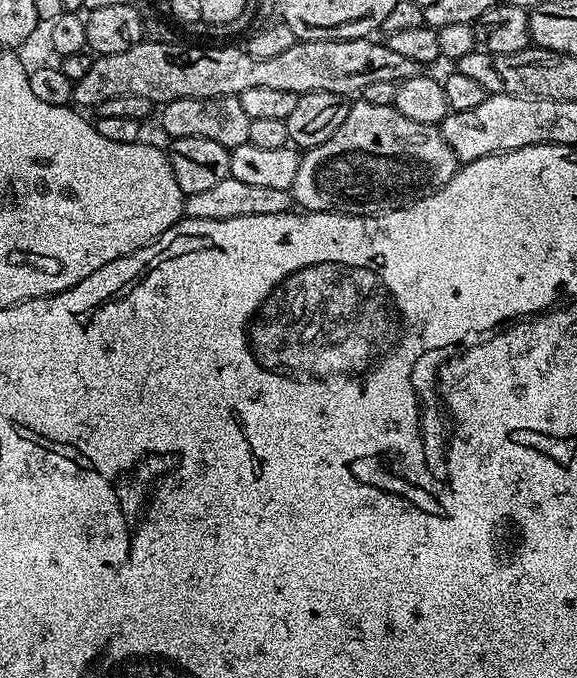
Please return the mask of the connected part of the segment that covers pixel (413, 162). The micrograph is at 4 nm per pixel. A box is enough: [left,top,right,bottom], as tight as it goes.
[291,99,458,216]

